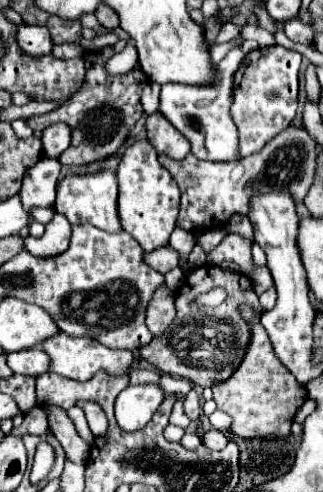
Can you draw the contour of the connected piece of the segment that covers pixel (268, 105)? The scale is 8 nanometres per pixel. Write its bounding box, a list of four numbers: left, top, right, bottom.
[230,45,302,157]

